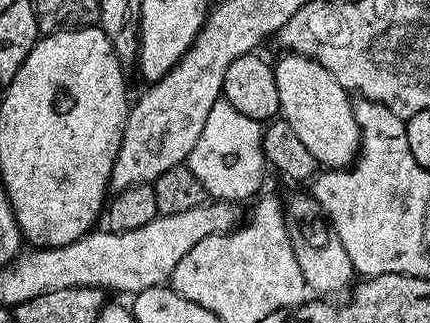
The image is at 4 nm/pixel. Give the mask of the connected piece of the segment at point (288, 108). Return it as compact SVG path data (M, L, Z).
M292 52L282 53L278 62L272 63L275 72L275 88L279 88L280 117L285 119L299 136L304 147L311 152L314 160L325 168L352 167L361 148L361 129L355 120L350 91L344 90L331 72L316 58L308 58Z

